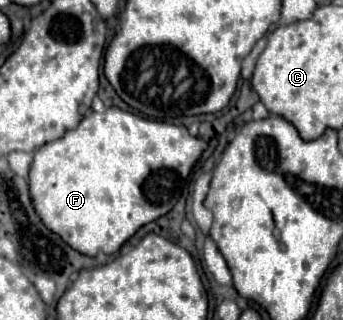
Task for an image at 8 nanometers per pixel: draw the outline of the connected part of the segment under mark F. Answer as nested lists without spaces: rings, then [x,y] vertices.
[[[109,107],[105,113],[95,113],[93,111],[91,115],[83,117],[81,123],[73,131],[67,131],[65,137],[61,137],[57,141],[51,141],[51,143],[45,143],[43,147],[39,147],[35,151],[35,157],[33,157],[33,163],[31,163],[31,169],[29,169],[29,191],[31,191],[31,197],[33,197],[33,207],[37,215],[41,217],[41,221],[45,223],[45,227],[51,229],[53,233],[57,233],[75,251],[79,251],[83,255],[89,255],[89,257],[95,257],[99,253],[111,255],[111,253],[119,251],[119,247],[131,235],[135,235],[135,231],[139,227],[159,219],[161,215],[165,215],[165,213],[169,213],[173,209],[173,205],[177,203],[183,187],[189,183],[189,175],[191,175],[193,165],[197,163],[197,159],[201,157],[201,153],[205,149],[207,149],[207,143],[203,139],[199,139],[199,137],[191,137],[183,125],[167,125],[167,123],[161,123],[161,121],[143,119],[143,117],[137,117],[133,113],[121,111],[119,107]]]

